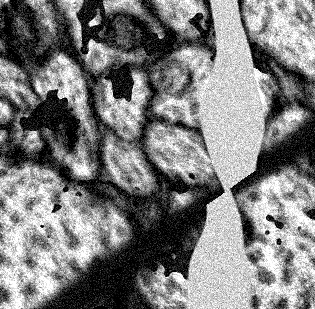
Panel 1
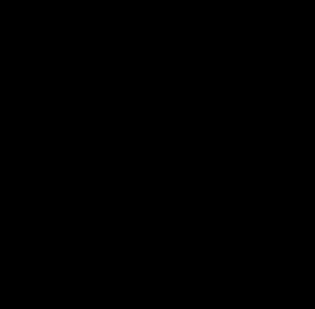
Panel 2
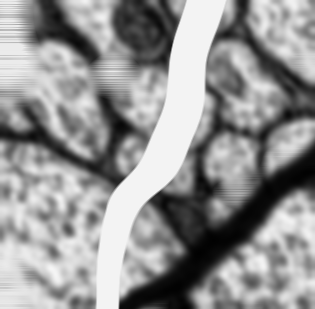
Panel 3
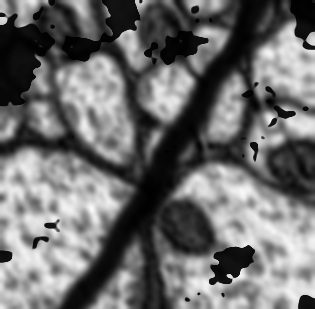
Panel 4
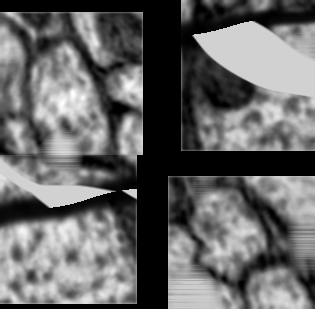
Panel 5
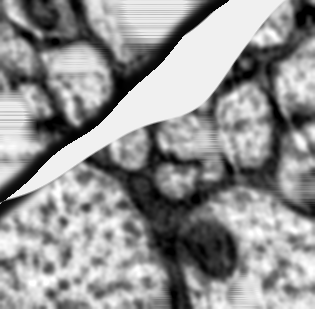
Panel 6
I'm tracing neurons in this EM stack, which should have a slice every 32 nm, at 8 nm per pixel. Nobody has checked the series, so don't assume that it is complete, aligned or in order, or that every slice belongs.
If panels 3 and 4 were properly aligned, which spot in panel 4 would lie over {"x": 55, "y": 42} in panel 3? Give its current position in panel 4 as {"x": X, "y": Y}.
{"x": 103, "y": 56}

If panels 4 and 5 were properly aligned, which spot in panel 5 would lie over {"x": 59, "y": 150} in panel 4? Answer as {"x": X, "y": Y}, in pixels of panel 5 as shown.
{"x": 27, "y": 156}

